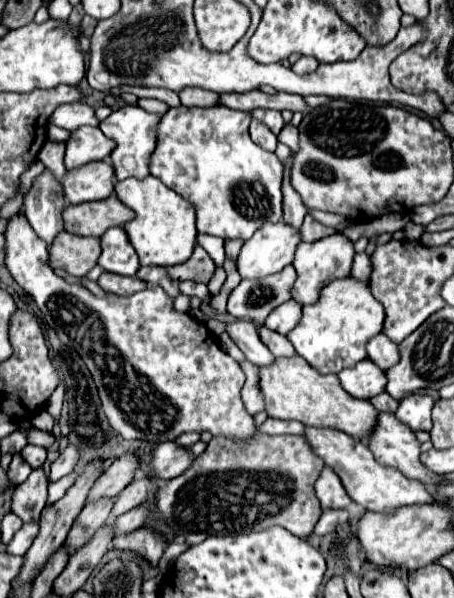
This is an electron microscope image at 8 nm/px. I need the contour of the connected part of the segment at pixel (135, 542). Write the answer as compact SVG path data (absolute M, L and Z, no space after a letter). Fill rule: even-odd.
M136 529L134 533L128 533L124 537L114 537L114 549L120 551L132 551L138 553L142 559L146 559L152 567L158 565L162 553L164 553L164 537L150 531L150 529Z

